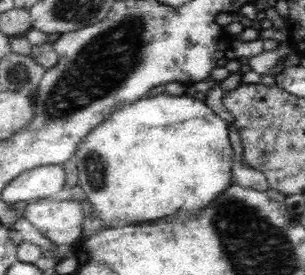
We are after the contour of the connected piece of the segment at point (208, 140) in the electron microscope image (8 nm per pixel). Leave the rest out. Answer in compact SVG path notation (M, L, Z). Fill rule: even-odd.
M155 94L155 96L141 96L137 100L124 104L122 108L117 108L101 121L101 124L95 125L79 140L77 150L75 150L72 160L76 164L78 171L78 182L82 186L85 194L87 194L87 201L94 205L97 217L103 222L117 220L155 220L163 216L169 216L173 212L193 212L195 208L205 208L206 205L211 204L225 188L229 188L231 182L231 171L233 170L233 148L229 142L229 123L217 116L209 105L195 99L194 96L186 94L179 96L169 96L169 94Z

